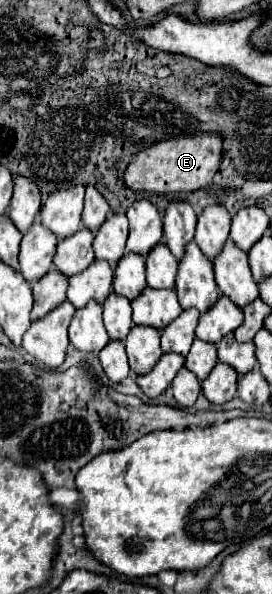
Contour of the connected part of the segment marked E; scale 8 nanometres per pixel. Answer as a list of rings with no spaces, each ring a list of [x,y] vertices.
[[[199,134],[199,136],[179,136],[173,140],[157,142],[141,150],[129,162],[125,170],[125,186],[133,192],[153,192],[157,196],[169,196],[175,192],[195,192],[207,188],[221,164],[221,138]]]

